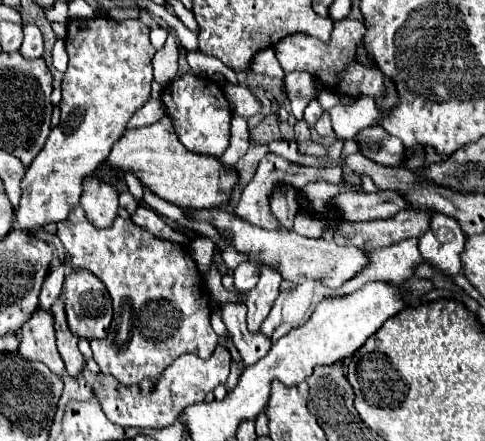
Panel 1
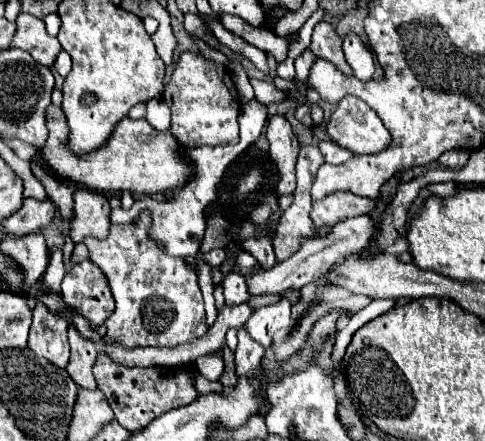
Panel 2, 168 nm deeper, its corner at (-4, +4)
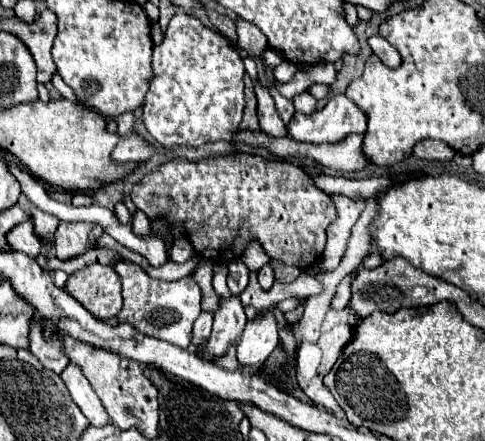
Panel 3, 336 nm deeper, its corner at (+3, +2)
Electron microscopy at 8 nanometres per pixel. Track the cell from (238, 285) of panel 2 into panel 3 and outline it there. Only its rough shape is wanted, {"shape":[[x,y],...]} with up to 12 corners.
{"shape":[[237,296],[221,298],[205,354],[225,354],[245,322]]}

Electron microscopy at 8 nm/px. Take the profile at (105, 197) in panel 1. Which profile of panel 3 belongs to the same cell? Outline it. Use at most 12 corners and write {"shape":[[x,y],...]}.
{"shape":[[61,222],[55,254],[61,260],[93,248],[103,228]]}

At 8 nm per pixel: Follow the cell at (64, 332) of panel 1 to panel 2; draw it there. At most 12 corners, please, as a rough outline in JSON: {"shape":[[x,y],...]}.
{"shape":[[68,328],[70,378],[86,390],[96,390],[92,366],[96,346]]}

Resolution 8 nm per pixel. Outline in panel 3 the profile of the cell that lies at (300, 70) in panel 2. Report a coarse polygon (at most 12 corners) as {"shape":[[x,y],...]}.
{"shape":[[283,62],[273,74],[279,82],[293,80],[297,66]]}

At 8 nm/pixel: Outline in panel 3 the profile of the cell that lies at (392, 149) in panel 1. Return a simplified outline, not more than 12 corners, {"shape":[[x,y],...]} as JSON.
{"shape":[[345,98],[323,110],[295,112],[293,140],[337,144],[363,134],[367,118]]}

